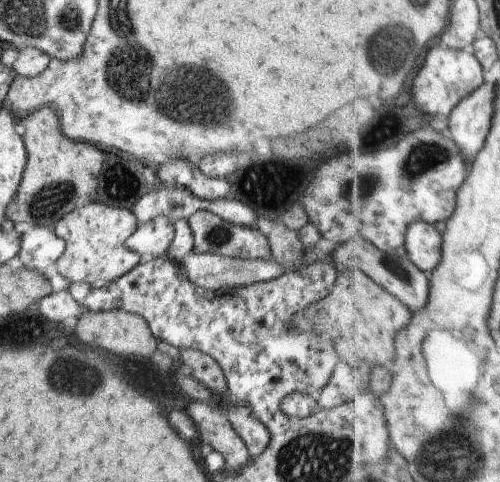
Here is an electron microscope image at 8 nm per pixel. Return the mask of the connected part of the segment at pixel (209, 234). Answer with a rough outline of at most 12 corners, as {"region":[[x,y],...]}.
{"region":[[198,210],[188,219],[194,253],[271,257],[267,237]]}

